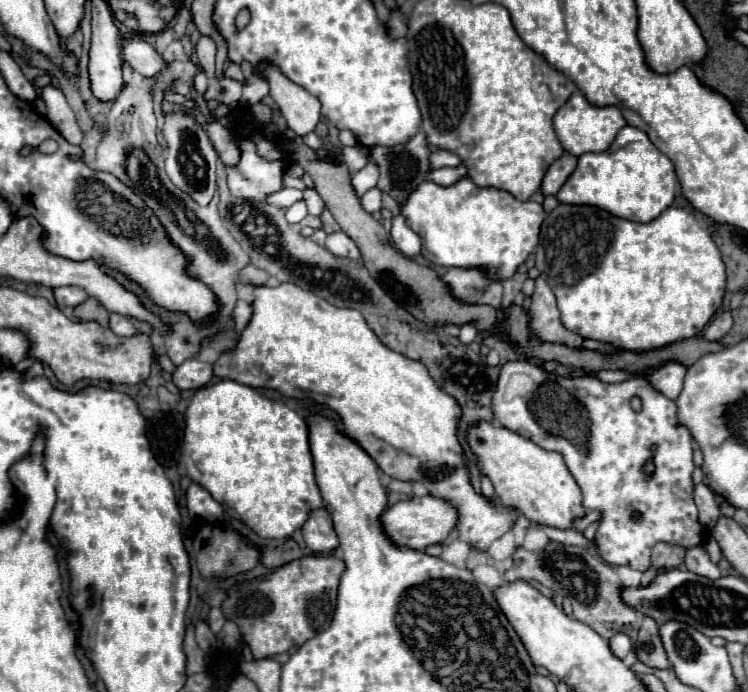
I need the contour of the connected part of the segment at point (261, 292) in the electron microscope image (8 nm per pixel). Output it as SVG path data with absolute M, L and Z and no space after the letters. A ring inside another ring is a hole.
M280 283L278 287L256 285L252 289L252 317L240 331L236 347L222 353L214 363L216 377L234 379L252 387L270 387L286 397L312 399L320 405L328 405L340 417L340 433L356 441L376 461L380 471L392 479L418 481L430 491L430 495L454 503L460 513L460 541L468 543L472 549L488 551L492 541L510 531L510 517L504 511L488 505L486 497L474 493L468 481L468 471L464 469L462 449L456 441L460 405L456 399L436 387L422 363L410 361L382 345L356 309L334 307L328 301L322 301L318 295L298 289L294 283Z

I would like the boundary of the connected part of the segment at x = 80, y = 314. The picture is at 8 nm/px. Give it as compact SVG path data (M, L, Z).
M88 297L82 305L74 307L74 317L84 319L84 321L98 321L102 327L108 327L108 317L110 317L110 313L100 305L98 299Z

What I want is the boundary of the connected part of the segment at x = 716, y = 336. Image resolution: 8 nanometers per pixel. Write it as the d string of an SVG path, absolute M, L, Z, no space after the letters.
M722 311L708 323L704 337L708 341L720 341L730 331L730 327L732 327L732 315L730 315L730 311Z

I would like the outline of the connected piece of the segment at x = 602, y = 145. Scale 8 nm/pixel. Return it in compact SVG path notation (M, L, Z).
M576 91L576 93L568 99L568 103L554 115L554 129L556 129L556 133L558 133L558 139L560 139L562 147L564 147L568 153L574 153L576 157L580 157L582 153L588 153L588 151L592 151L592 153L602 153L602 151L606 151L606 149L612 145L616 133L618 133L624 125L626 125L626 119L622 117L622 113L620 113L618 107L614 107L614 105L596 107L596 105L592 105L592 103L584 97L584 93L580 93L580 91Z

